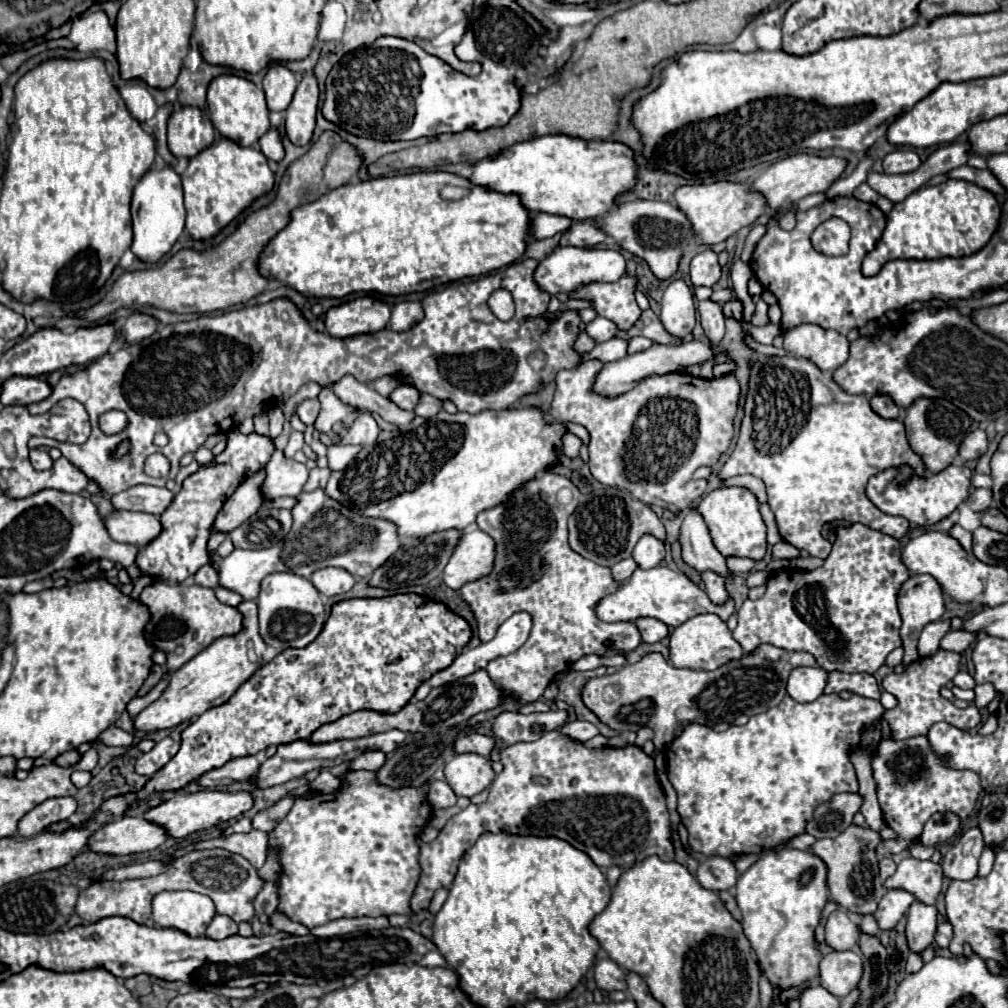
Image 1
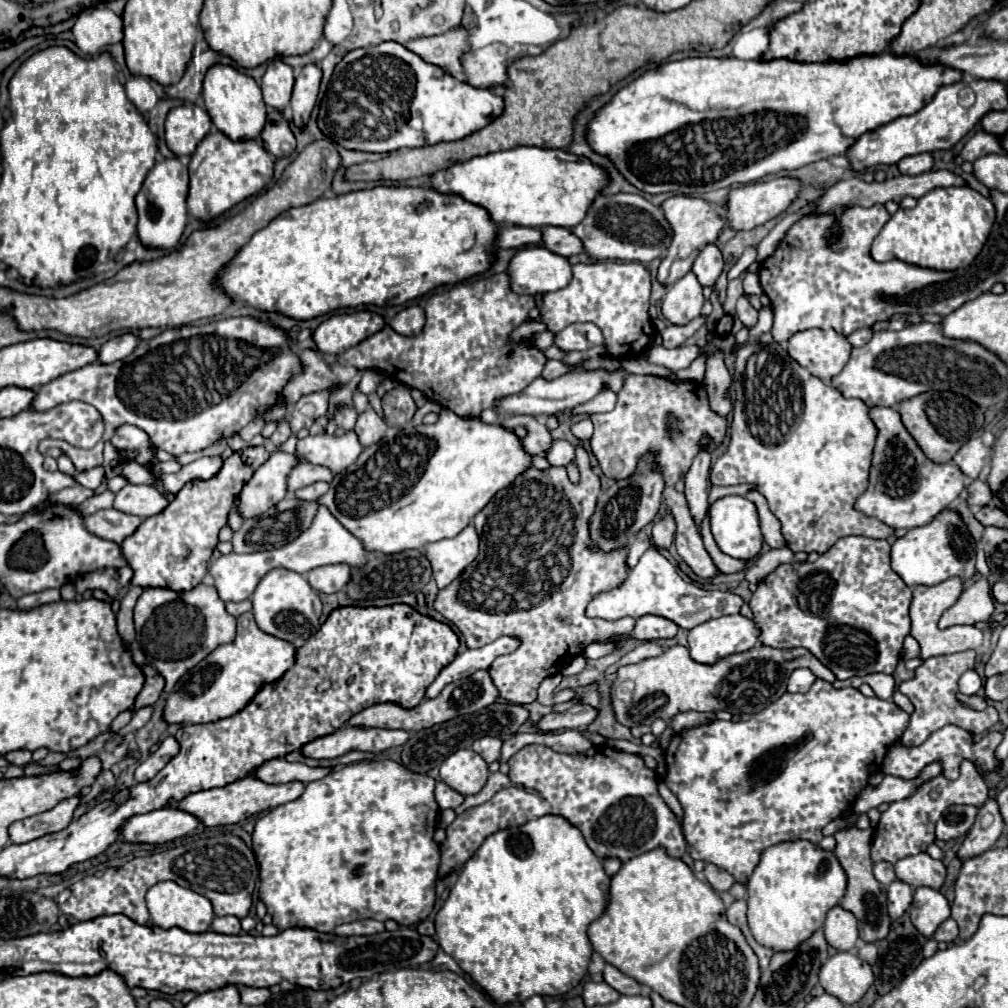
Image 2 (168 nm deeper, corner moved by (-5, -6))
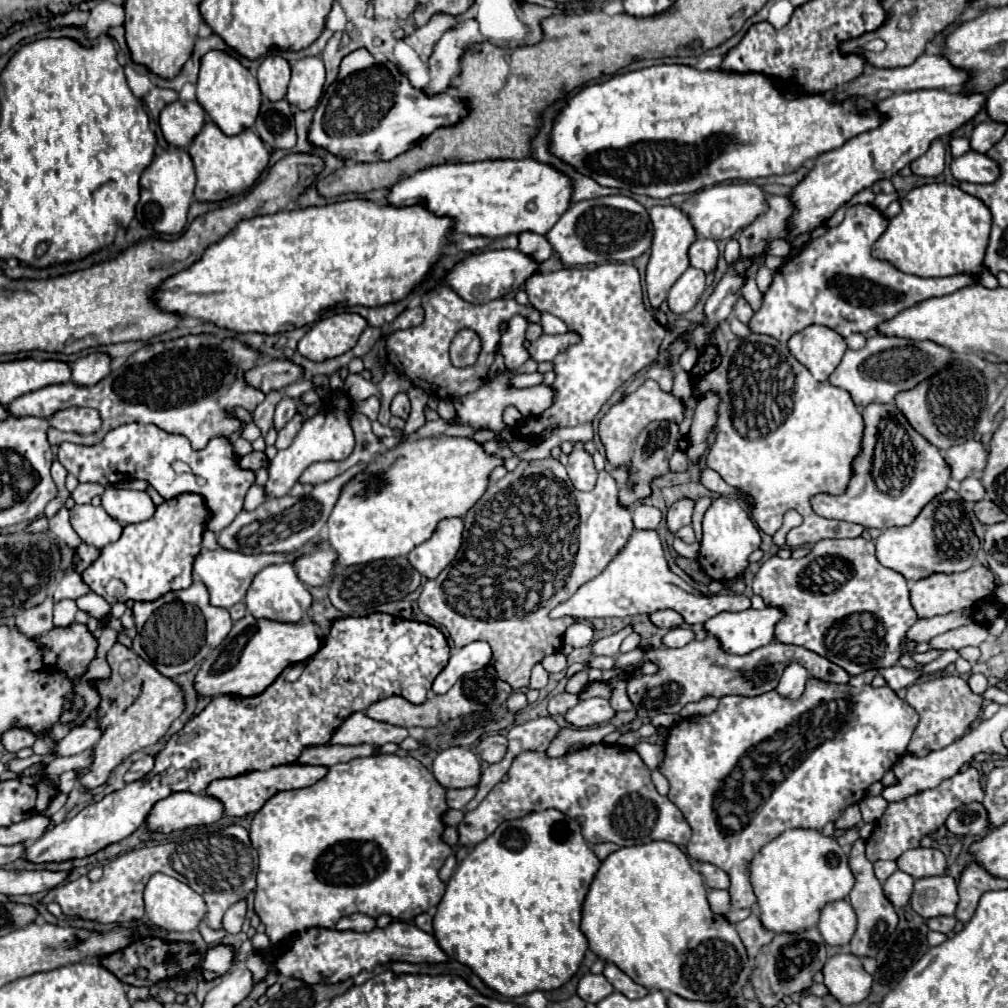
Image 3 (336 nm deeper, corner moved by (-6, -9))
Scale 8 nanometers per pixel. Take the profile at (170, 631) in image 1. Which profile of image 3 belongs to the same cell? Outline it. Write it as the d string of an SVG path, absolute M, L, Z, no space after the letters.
M193 579L191 587L171 591L157 601L135 603L131 611L143 647L143 657L159 673L171 679L201 663L231 631L229 611L209 605L209 593L201 579Z

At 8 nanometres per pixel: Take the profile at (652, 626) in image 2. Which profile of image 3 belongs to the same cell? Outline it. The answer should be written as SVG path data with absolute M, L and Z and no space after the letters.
M663 609L663 611L657 611L651 615L651 621L657 625L657 627L665 627L665 629L673 629L673 627L679 627L683 625L683 617L673 611L673 609Z

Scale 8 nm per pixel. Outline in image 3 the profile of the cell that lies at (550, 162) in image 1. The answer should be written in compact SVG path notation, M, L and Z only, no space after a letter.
M531 157L519 161L505 159L505 161L477 161L477 163L445 163L403 177L395 185L391 185L387 193L387 203L393 207L423 205L437 217L449 217L453 221L453 233L481 235L489 239L517 235L523 231L545 235L557 223L557 219L569 209L569 199L571 199L571 181L563 173L555 171L551 165L539 163Z

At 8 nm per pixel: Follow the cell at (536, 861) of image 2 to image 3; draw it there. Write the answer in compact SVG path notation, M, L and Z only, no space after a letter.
M545 809L545 811L537 811L537 813L527 813L521 819L513 819L513 821L503 821L495 833L491 833L485 841L477 843L471 853L459 863L457 871L451 875L451 879L447 881L447 889L443 899L437 905L437 911L433 915L433 935L439 941L441 949L449 955L449 959L459 961L461 965L467 965L475 975L479 975L483 979L483 983L491 989L495 989L497 993L501 993L503 997L521 997L527 995L531 991L549 991L549 989L557 989L563 983L567 983L579 969L583 955L587 951L587 939L579 929L581 923L581 905L583 899L587 895L587 887L591 885L595 873L599 869L599 859L597 855L591 851L591 847L587 845L587 841L581 835L581 827L575 819L563 815L557 809Z

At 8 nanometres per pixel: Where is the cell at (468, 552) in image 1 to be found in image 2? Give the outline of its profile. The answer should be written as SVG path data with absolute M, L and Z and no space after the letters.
M472 524L450 540L428 544L426 556L432 562L438 588L448 586L452 578L460 578L460 574L464 574L464 570L472 562L476 562L478 552L480 552L480 536L476 534L476 528Z

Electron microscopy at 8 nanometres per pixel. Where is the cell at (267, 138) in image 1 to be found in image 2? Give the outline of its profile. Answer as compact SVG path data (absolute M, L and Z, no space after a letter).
M278 110L268 112L268 122L260 134L264 148L274 156L274 158L284 158L290 156L296 148L294 134L290 130L290 124L282 118Z

